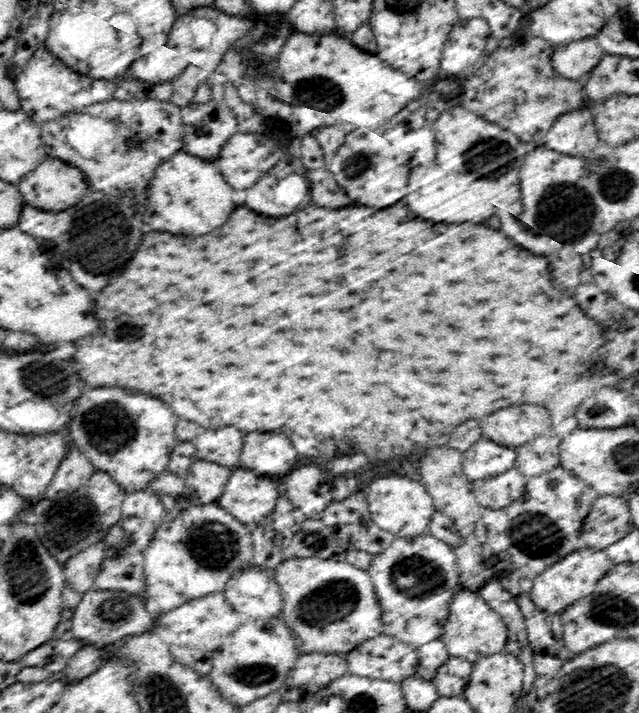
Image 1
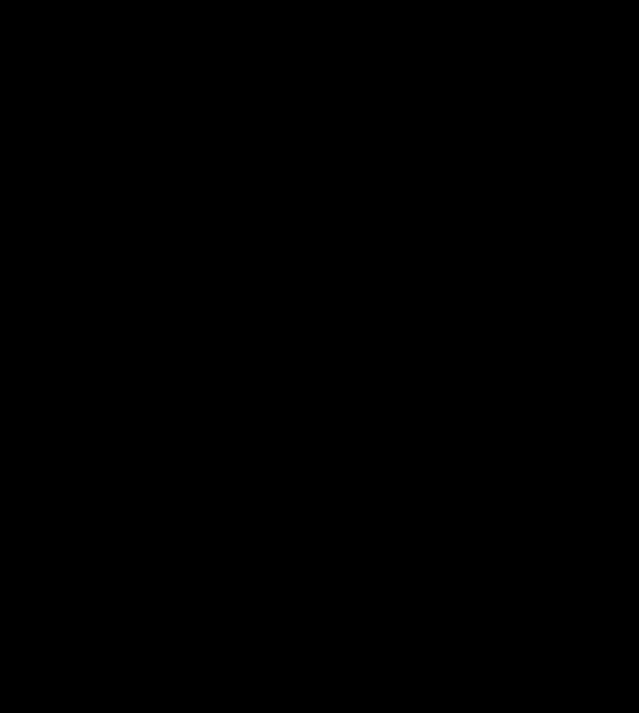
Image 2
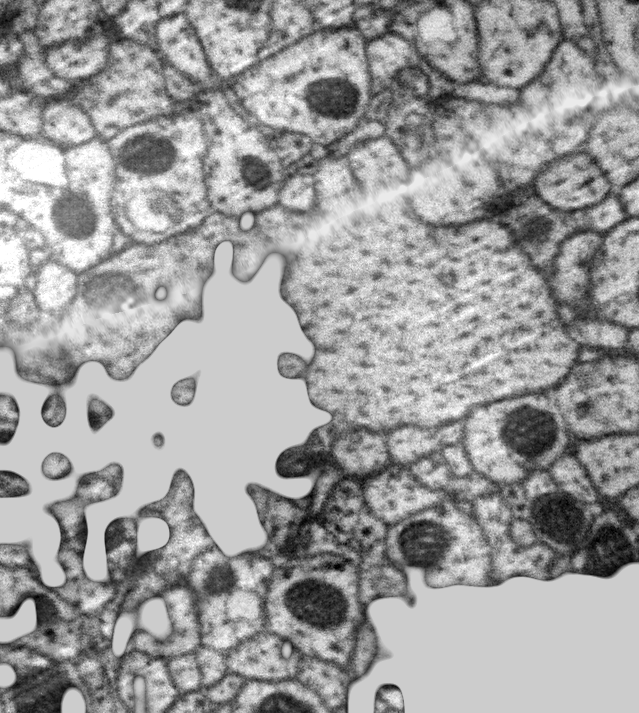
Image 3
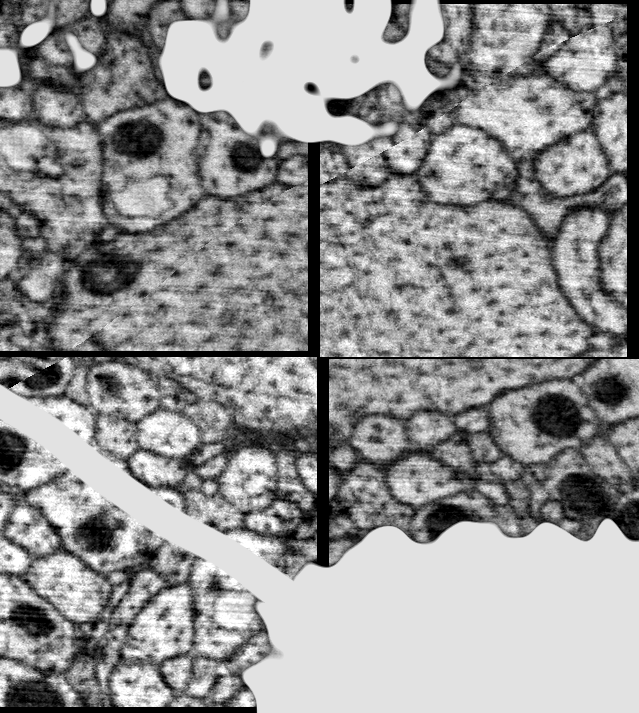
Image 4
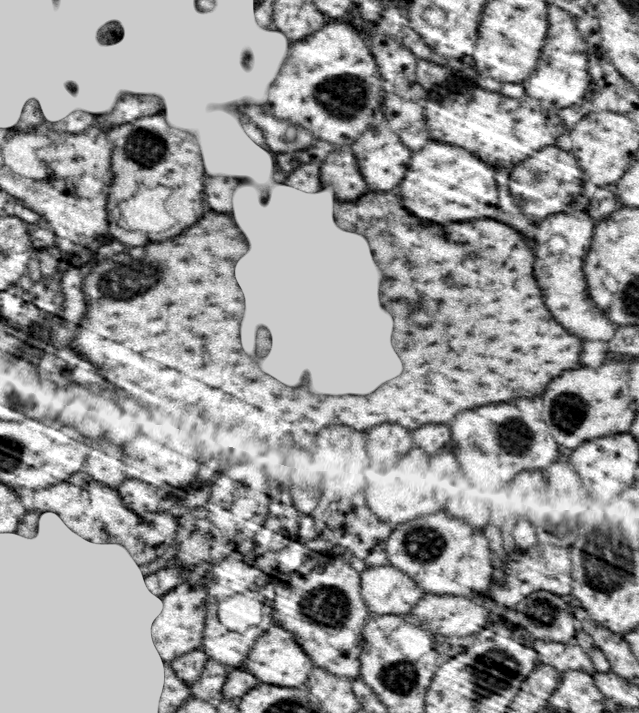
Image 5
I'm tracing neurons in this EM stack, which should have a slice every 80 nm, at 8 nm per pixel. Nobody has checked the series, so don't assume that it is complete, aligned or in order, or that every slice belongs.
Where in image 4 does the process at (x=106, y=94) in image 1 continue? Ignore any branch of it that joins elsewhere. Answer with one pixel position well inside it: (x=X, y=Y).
(x=589, y=59)

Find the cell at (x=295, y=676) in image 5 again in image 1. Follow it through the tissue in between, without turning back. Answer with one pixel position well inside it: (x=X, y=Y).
(x=385, y=658)

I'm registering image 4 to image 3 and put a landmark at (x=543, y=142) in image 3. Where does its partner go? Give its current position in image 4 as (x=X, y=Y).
(x=550, y=127)

